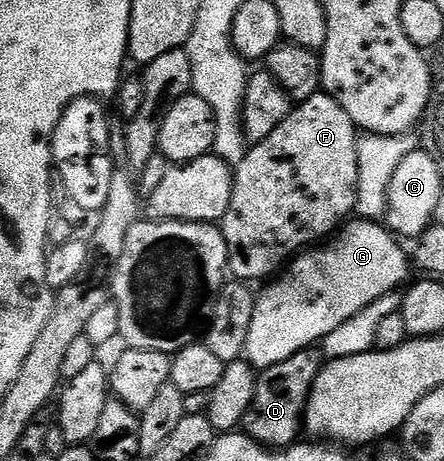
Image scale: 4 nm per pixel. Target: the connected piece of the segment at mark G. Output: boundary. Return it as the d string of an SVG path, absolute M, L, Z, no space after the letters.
M350 220L325 244L303 249L269 283L271 286L263 294L257 295L252 312L252 328L248 328L245 361L255 368L280 364L280 360L288 360L288 356L301 350L309 350L315 344L321 343L322 339L328 336L328 332L336 332L340 324L352 320L352 316L368 308L368 304L380 300L386 294L401 291L411 281L412 258L407 251L405 254L398 247L397 241L399 242L399 239L377 221Z

